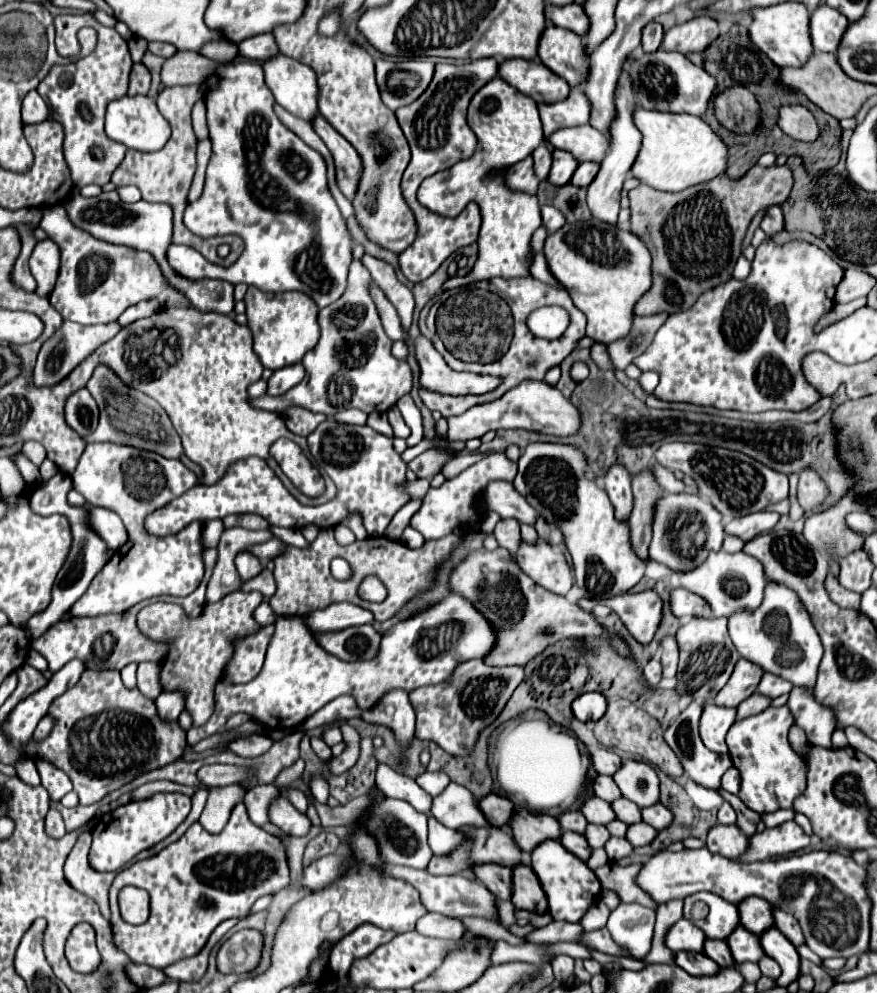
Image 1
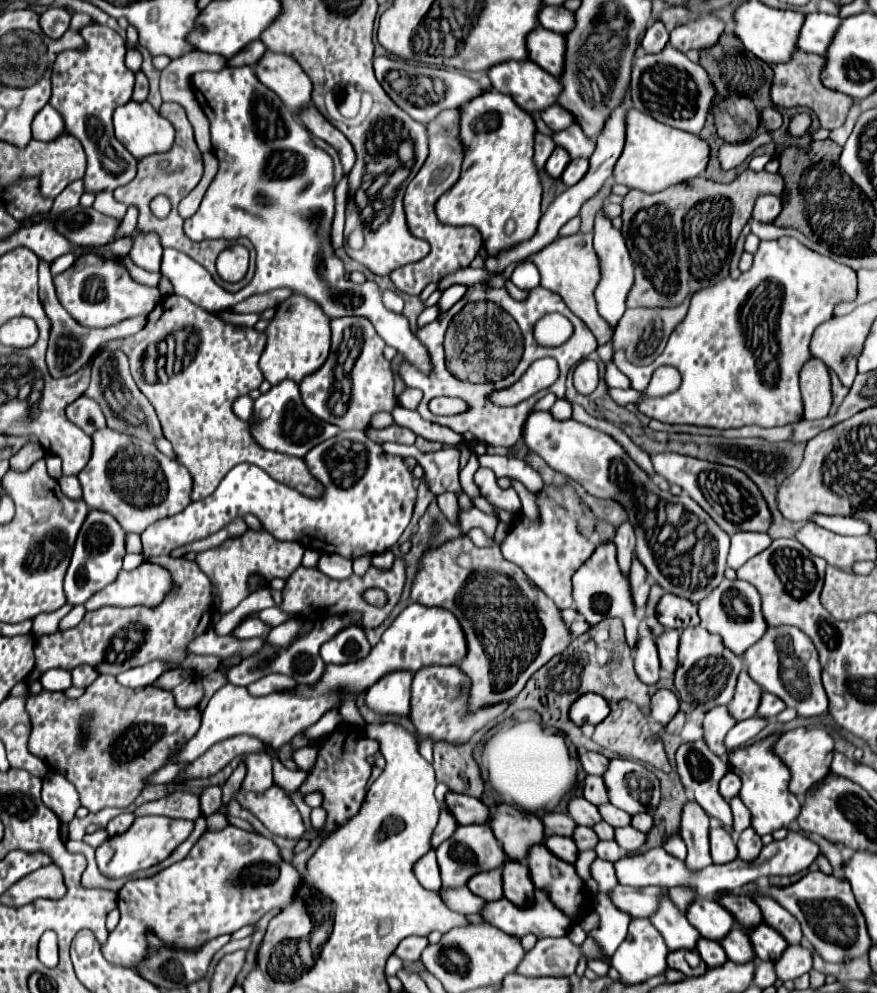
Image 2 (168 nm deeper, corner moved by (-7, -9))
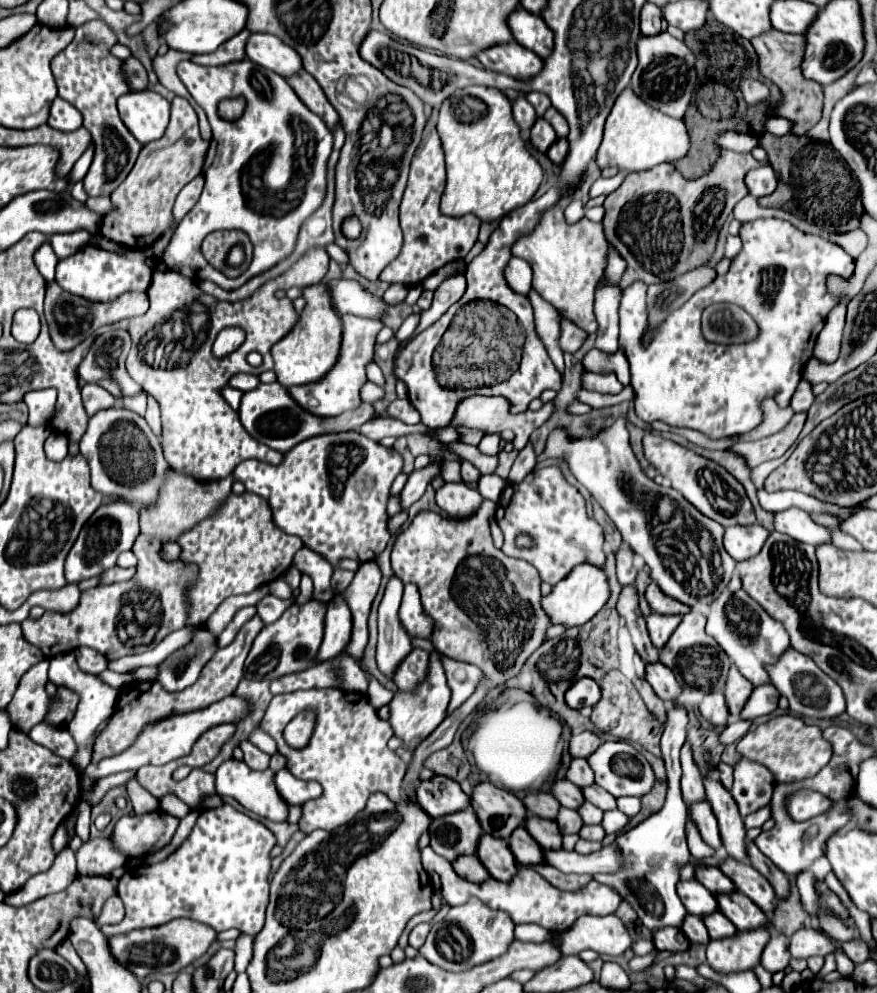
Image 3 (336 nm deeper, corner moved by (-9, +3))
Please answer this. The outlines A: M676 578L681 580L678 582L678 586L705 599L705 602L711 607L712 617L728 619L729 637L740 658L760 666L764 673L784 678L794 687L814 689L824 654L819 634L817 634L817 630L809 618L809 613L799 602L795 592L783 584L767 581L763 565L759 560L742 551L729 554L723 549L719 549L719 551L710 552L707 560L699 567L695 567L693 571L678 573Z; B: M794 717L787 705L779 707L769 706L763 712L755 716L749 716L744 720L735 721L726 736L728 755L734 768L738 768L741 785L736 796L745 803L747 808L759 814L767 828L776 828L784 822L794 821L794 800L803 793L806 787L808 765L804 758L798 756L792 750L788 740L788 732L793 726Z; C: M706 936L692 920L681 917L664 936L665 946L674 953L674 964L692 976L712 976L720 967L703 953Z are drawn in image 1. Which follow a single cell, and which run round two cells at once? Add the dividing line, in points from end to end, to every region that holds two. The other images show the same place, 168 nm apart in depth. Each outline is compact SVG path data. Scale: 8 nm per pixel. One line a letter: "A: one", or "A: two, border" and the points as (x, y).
A: two, border (768, 581), (763, 590), (761, 602), (755, 609), (739, 610), (727, 618)
B: two, border (792, 809), (782, 808), (761, 816)
C: two, border (674, 953), (680, 950), (694, 950), (702, 953)

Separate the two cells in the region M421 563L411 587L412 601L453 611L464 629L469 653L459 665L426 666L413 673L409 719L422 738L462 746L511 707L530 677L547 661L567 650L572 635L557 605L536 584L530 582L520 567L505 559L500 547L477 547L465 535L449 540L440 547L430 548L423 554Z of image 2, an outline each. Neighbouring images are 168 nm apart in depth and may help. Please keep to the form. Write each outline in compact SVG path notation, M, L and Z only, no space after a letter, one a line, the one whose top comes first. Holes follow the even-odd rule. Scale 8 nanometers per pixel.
M461 536L454 540L449 540L443 543L440 547L430 548L421 559L421 568L415 576L413 586L411 587L411 599L413 602L421 603L422 605L427 605L428 607L443 607L450 611L453 611L454 615L457 615L459 623L464 629L467 642L469 644L469 653L467 653L465 659L459 663L459 667L464 671L469 679L471 679L471 689L470 689L470 710L478 709L487 704L499 703L499 700L514 700L519 693L521 693L526 683L530 680L530 677L541 669L542 666L550 659L553 659L556 655L560 655L567 650L570 646L572 640L572 635L570 635L570 629L566 627L564 619L562 619L561 610L554 604L551 599L542 592L536 584L531 583L528 576L522 572L520 567L516 566L514 563L505 559L502 555L502 550L500 547L495 548L481 548L474 545L468 536Z
M459 665L424 667L413 673L410 698L410 721L419 736L445 742L451 746L462 746L480 731L486 724L494 722L498 716L511 707L513 700L499 700L499 703L487 704L470 710L471 679Z

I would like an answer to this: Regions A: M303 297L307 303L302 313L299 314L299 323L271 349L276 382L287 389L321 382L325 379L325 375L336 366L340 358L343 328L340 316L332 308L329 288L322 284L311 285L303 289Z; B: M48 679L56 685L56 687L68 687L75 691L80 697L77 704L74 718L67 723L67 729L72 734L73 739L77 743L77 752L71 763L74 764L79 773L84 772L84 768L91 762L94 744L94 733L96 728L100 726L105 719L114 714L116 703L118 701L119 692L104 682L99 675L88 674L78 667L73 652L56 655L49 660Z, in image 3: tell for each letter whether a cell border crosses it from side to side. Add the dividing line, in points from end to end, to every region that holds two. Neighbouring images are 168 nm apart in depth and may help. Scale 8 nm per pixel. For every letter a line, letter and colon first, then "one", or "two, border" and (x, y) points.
A: one
B: one

